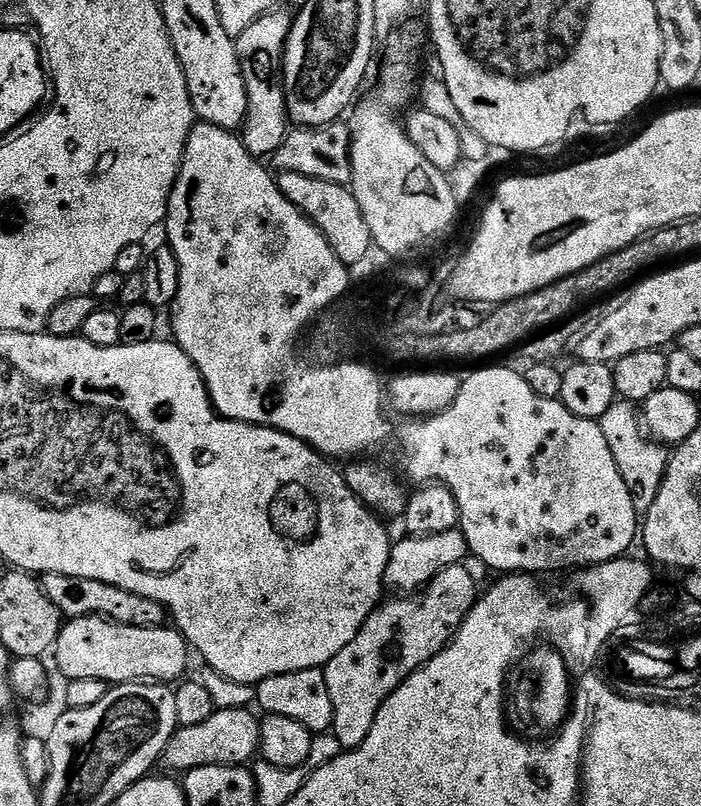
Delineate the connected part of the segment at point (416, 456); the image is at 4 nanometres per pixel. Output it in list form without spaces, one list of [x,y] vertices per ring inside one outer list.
[[[480,368],[467,377],[463,377],[460,386],[460,399],[453,402],[446,410],[427,418],[416,418],[404,428],[404,472],[413,480],[413,485],[427,486],[433,482],[444,484],[454,494],[460,511],[459,531],[463,532],[468,543],[469,553],[477,556],[496,574],[549,574],[566,573],[574,567],[590,567],[593,564],[605,564],[629,555],[632,543],[638,540],[638,513],[634,506],[634,498],[630,498],[630,490],[622,478],[622,470],[618,470],[618,462],[614,462],[614,454],[610,454],[610,442],[606,442],[606,434],[602,434],[599,423],[595,420],[578,418],[578,414],[570,414],[566,406],[559,400],[538,398],[534,390],[530,390],[526,378],[512,368]]]

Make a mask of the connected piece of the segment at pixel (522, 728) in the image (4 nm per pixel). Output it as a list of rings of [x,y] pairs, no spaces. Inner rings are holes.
[[[532,652],[517,663],[509,675],[505,697],[505,719],[511,731],[524,740],[553,735],[566,721],[572,703],[572,678],[563,655]]]

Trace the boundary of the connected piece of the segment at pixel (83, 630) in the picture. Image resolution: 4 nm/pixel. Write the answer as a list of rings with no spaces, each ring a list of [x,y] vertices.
[[[83,616],[68,620],[61,627],[54,657],[56,668],[64,675],[65,681],[98,678],[115,686],[133,682],[179,681],[188,668],[188,652],[190,656],[188,641],[175,627],[126,626],[103,616]]]

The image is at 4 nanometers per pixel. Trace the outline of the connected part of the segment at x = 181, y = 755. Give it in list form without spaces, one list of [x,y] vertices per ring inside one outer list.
[[[222,708],[198,726],[177,727],[164,751],[163,763],[168,763],[177,774],[198,770],[202,766],[247,765],[247,760],[252,755],[255,757],[260,750],[260,720],[253,712],[248,708]]]

